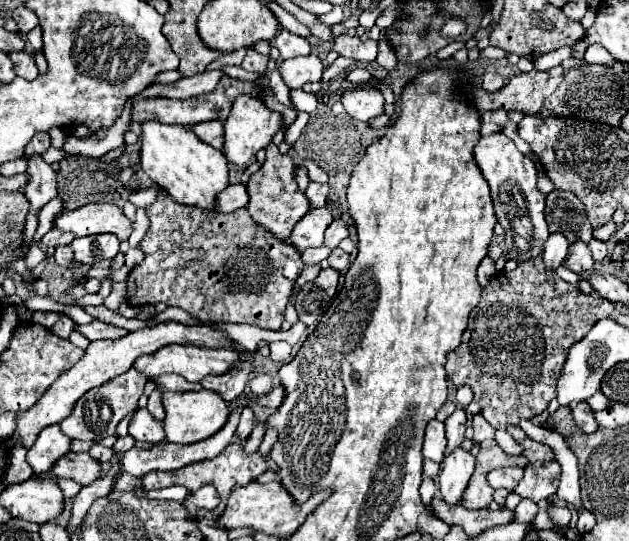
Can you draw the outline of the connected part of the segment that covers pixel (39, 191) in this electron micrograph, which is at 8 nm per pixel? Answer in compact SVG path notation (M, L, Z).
M40 154L28 156L28 172L32 176L32 180L28 182L24 196L30 202L30 210L28 210L28 218L26 218L26 240L32 240L32 234L36 230L36 218L38 218L38 210L50 202L52 198L58 196L56 192L56 172L52 170L52 166L48 162L42 160Z

